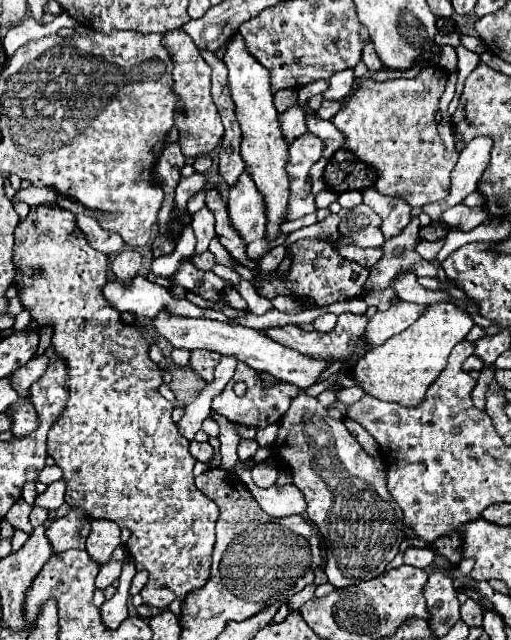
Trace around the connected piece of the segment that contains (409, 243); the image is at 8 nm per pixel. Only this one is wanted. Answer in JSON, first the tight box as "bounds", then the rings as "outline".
{"bounds":[360,218,436,298],"outline":[[[412,218],[410,224],[402,230],[402,236],[392,238],[382,246],[384,256],[370,268],[370,276],[362,286],[360,298],[364,298],[372,290],[386,290],[390,286],[390,280],[402,270],[412,270],[416,276],[436,276],[436,268],[430,262],[422,260],[422,256],[416,252],[418,242],[420,220]]]}

